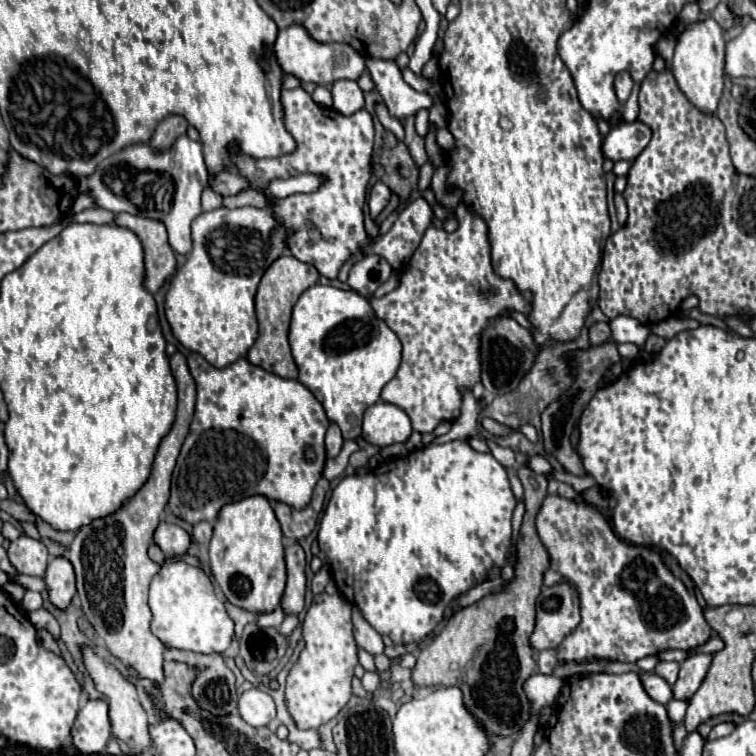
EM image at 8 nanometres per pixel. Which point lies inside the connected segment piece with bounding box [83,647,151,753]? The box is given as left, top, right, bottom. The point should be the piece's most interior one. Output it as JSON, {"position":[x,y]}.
{"position":[130,721]}

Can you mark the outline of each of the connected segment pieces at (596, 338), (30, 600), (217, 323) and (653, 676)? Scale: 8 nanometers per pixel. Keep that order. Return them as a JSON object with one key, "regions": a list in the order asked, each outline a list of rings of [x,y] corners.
{"regions":[[[[599,321],[599,323],[593,323],[589,327],[589,341],[593,345],[601,345],[605,341],[611,341],[611,331],[609,331],[609,325],[605,321]]],[[[25,591],[25,597],[23,597],[23,601],[21,601],[21,603],[25,605],[25,609],[27,609],[27,611],[35,611],[35,609],[39,609],[39,607],[43,605],[43,599],[41,599],[41,595],[39,595],[39,593]]],[[[239,207],[239,209],[215,209],[201,213],[193,221],[193,249],[187,261],[169,281],[165,297],[165,315],[175,337],[191,351],[201,353],[211,365],[227,367],[245,357],[257,339],[255,317],[255,291],[263,271],[285,251],[287,231],[275,221],[271,209]]],[[[641,671],[639,679],[651,699],[655,699],[657,703],[663,703],[663,705],[667,705],[671,701],[671,685],[667,685],[667,681],[663,681],[663,677],[659,677],[657,673],[651,673],[651,671]]]]}

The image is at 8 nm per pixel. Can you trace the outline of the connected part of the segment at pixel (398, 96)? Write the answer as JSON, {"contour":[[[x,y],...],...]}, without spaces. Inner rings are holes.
{"contour":[[[371,59],[367,63],[367,69],[391,117],[403,121],[405,117],[415,115],[419,109],[429,109],[434,104],[431,95],[419,93],[403,81],[401,71],[395,65],[395,61]]]}

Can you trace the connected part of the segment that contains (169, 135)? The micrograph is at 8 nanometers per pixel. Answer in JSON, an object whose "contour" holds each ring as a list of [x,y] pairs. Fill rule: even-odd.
{"contour":[[[169,115],[169,117],[165,117],[157,125],[157,129],[155,129],[153,137],[151,137],[151,145],[155,149],[159,149],[159,151],[169,149],[173,145],[173,141],[187,131],[187,127],[189,127],[189,123],[185,121],[185,117],[181,117],[181,115]]]}

